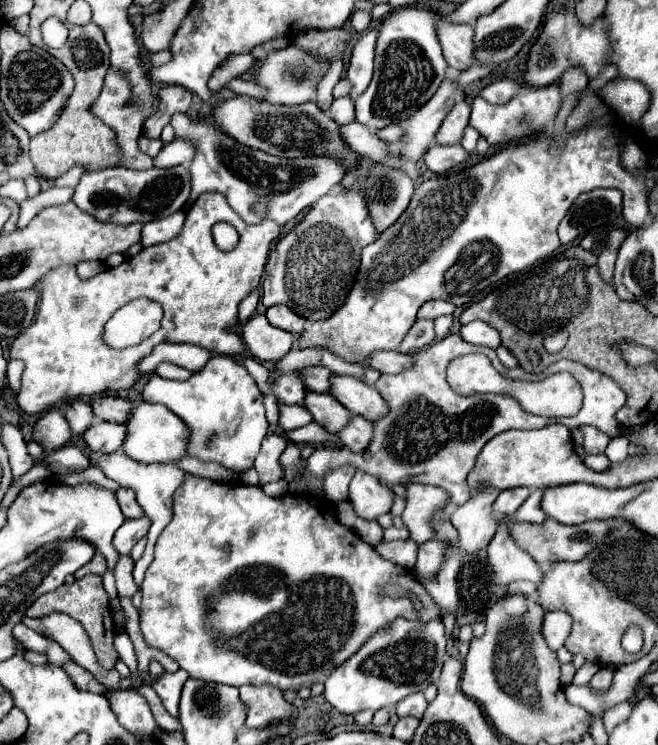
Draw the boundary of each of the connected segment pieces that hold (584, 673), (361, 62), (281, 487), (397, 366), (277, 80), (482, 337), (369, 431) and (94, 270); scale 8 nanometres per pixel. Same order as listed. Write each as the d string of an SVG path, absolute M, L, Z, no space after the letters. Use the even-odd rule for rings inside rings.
M585 662L585 664L577 670L577 674L575 674L575 678L573 678L573 684L577 684L577 686L587 684L597 670L599 670L599 666L597 666L595 662Z
M369 28L369 32L363 32L353 46L351 62L349 62L349 68L347 68L347 78L353 82L353 92L351 92L353 100L361 92L365 92L369 82L371 82L375 42L377 42L377 28Z
M287 480L263 484L263 492L267 492L269 496L283 496L283 494L287 494Z
M375 352L375 356L371 356L371 364L367 366L383 374L399 374L413 366L413 356L399 352Z
M291 44L283 52L271 52L265 62L259 62L259 68L255 68L253 72L253 80L269 90L267 102L293 106L293 104L303 104L315 98L317 80L325 76L325 72L327 68L323 68L323 64L315 64L311 56L303 56L303 52L299 52L297 44Z
M479 320L461 326L461 336L463 340L471 342L471 344L479 344L479 346L491 346L491 348L499 348L499 332L495 332L493 326L483 324Z
M355 416L355 420L351 420L351 428L343 428L339 438L349 450L363 452L373 440L373 424L363 416Z
M83 262L77 266L77 274L83 276L81 280L89 280L93 278L95 274L99 274L101 270L105 270L105 264L103 262Z

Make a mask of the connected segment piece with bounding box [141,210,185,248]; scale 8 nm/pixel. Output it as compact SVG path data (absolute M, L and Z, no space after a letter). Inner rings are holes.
M179 210L163 220L153 220L153 222L147 222L143 224L143 232L141 232L141 246L147 248L147 246L155 246L155 244L161 244L161 242L169 242L173 240L175 236L179 236L181 228L183 228L183 222L185 222L185 212Z

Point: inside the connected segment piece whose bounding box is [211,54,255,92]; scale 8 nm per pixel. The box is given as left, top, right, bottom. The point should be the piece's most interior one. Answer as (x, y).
(238, 65)

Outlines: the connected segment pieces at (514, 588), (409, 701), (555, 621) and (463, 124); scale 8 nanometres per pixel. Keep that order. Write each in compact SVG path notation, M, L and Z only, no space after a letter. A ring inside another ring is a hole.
M517 580L509 584L509 592L507 594L535 594L537 592L537 584L527 582L527 580Z
M421 692L417 694L411 694L407 698L403 698L399 704L397 704L397 716L403 718L403 716L415 716L415 718L421 718L423 712L427 708L427 700Z
M551 611L545 614L543 622L543 636L551 650L559 650L567 636L571 634L572 618L563 611Z
M459 100L453 110L445 116L441 128L437 130L435 142L437 144L459 144L463 138L463 130L469 126L469 114L471 114L471 106L467 100Z

